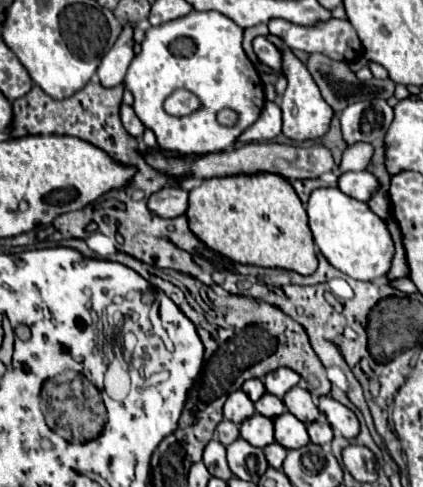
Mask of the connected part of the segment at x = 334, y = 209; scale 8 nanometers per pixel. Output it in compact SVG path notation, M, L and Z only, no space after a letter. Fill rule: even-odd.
M317 188L307 202L309 228L315 244L331 266L355 280L375 280L389 272L393 258L393 240L387 224L375 216L365 202L359 202L339 188Z

